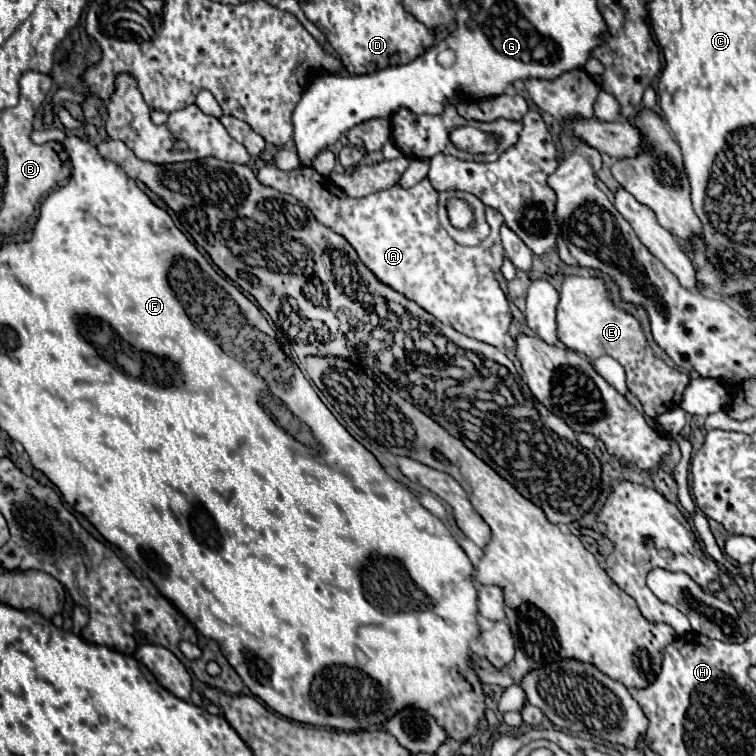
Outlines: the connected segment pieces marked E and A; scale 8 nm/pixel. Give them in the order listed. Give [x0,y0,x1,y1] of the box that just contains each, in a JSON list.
[[558,276,690,418],[258,164,516,348]]

